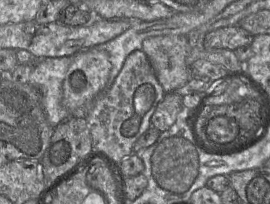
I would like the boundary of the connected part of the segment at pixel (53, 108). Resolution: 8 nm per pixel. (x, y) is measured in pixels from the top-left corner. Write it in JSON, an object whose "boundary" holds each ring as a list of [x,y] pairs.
{"boundary":[[[74,56],[33,58],[33,61],[28,63],[33,67],[28,83],[40,90],[46,118],[52,127],[57,127],[59,123],[70,117],[70,112],[62,105],[62,96],[63,81],[73,59]]]}

